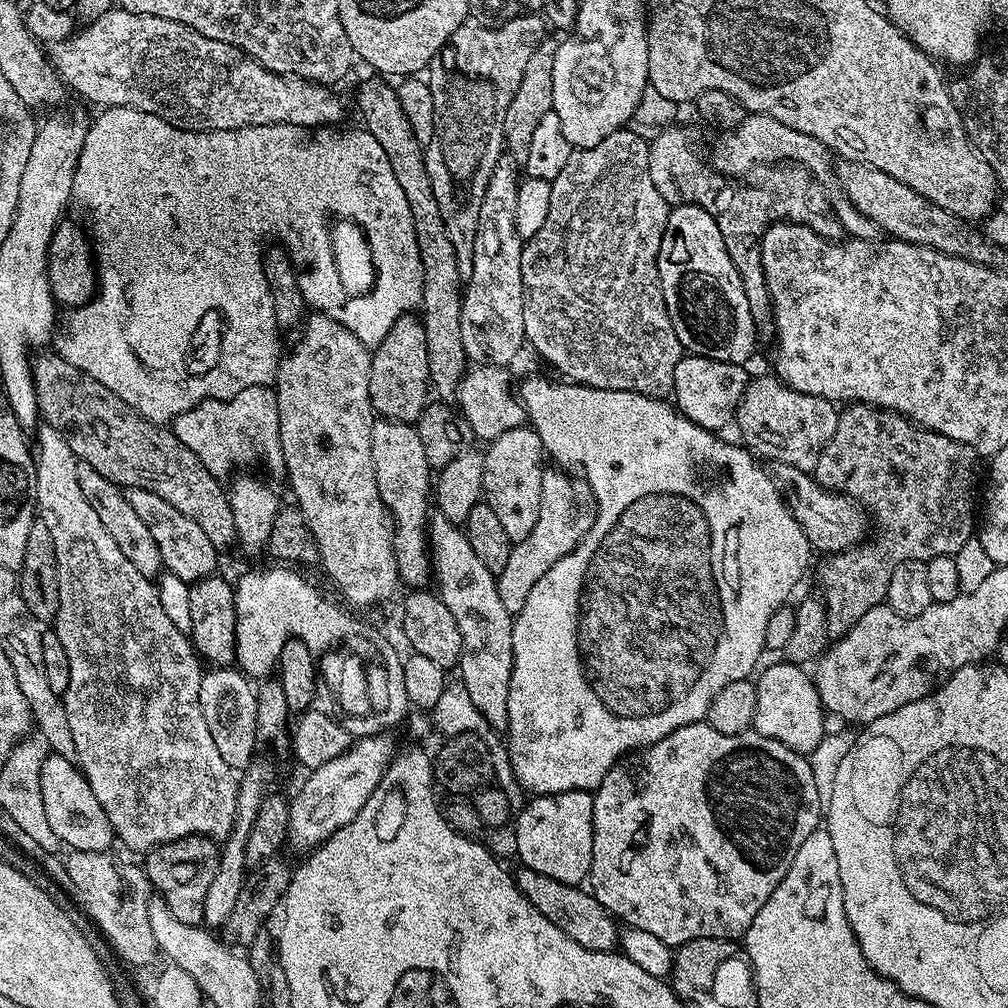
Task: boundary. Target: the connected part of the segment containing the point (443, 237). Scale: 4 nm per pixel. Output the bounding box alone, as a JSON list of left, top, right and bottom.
[356,78,466,401]

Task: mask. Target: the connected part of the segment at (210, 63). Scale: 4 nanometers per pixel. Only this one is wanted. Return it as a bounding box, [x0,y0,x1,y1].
[50,6,340,132]

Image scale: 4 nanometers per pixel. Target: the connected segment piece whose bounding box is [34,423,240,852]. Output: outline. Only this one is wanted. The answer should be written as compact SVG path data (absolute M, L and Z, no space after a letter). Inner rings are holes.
M41 423L35 429L36 444L34 440L34 508L38 513L38 518L42 522L46 522L47 528L50 530L50 535L54 537L54 554L56 555L56 574L60 577L58 582L58 610L56 611L56 619L54 621L54 631L58 634L58 638L62 642L62 646L66 646L66 658L70 658L70 686L64 691L63 702L70 722L70 734L74 734L74 753L75 763L78 765L84 777L90 782L90 790L94 790L94 798L98 798L98 802L102 806L102 810L106 810L106 818L110 818L112 830L117 841L120 840L128 848L133 848L136 852L144 852L147 848L152 848L155 844L171 845L177 840L186 838L187 836L211 836L213 838L227 838L230 830L236 821L236 799L238 798L238 786L240 785L237 773L233 768L228 766L222 760L218 749L214 746L213 735L210 734L209 727L206 726L206 720L202 716L202 706L199 705L199 686L202 677L202 661L196 655L195 648L192 647L192 641L182 630L178 630L178 626L174 626L174 622L170 622L170 618L166 615L166 610L162 610L160 602L160 593L157 585L153 583L149 577L144 576L138 569L135 568L134 562L130 562L130 558L126 558L126 554L122 554L122 550L118 546L118 542L114 542L114 538L110 538L110 534L102 527L102 518L98 518L98 513L94 511L94 506L90 506L90 502L86 502L86 494L82 494L82 486L78 486L78 470L76 469L76 455L70 450L70 446L66 446L66 438L62 438L62 434L58 434L58 430L54 430L54 426L46 423Z

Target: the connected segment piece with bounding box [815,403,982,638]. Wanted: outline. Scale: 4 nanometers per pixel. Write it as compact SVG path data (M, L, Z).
M857 403L845 408L848 409L843 409L838 418L836 437L828 443L827 450L820 453L815 475L825 488L850 497L861 508L874 514L876 540L869 539L857 544L855 548L829 555L825 559L828 561L820 568L818 596L824 605L826 626L832 638L845 636L854 622L866 614L866 610L881 607L885 603L890 578L902 562L927 562L935 556L955 556L966 540L974 536L974 525L978 520L976 479L982 476L981 469L980 472L976 469L976 451L969 444L954 442L882 408Z

